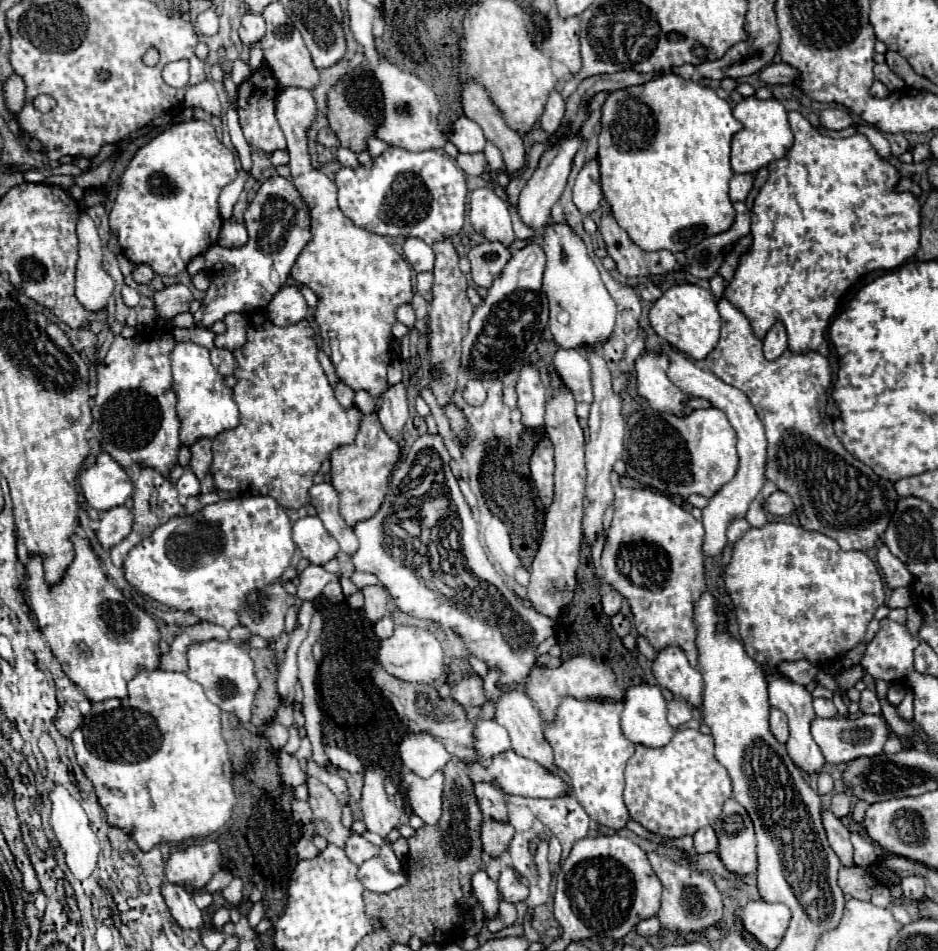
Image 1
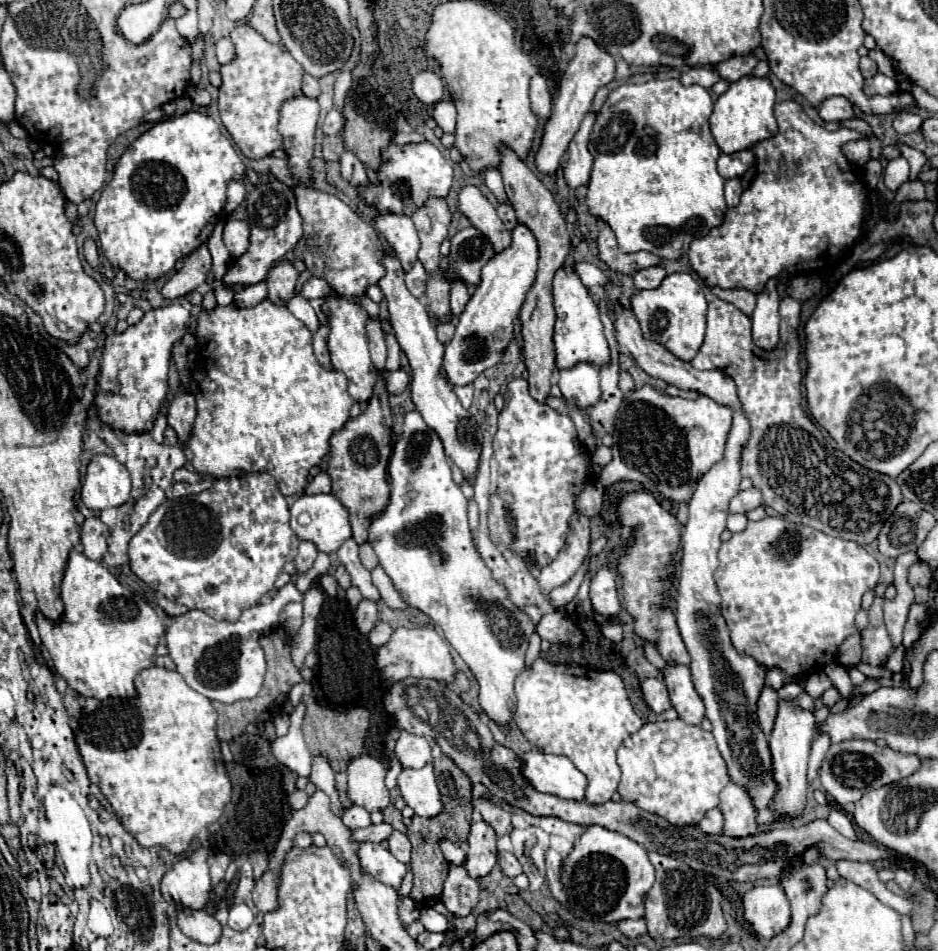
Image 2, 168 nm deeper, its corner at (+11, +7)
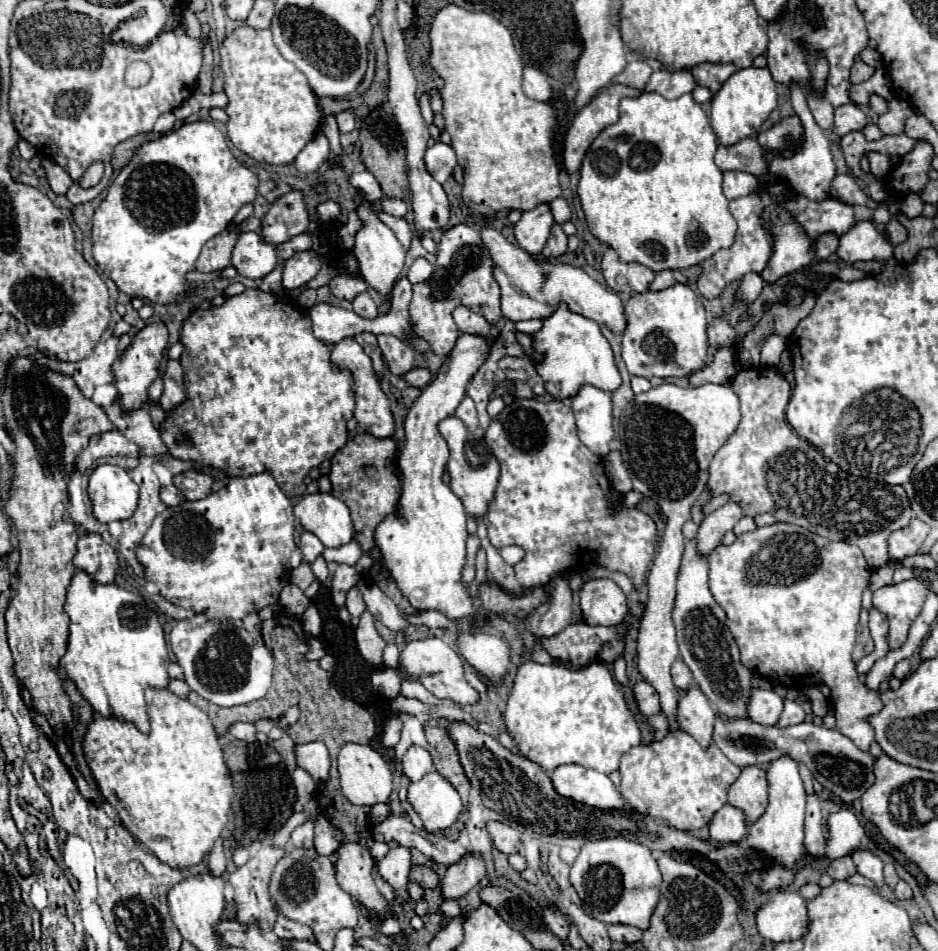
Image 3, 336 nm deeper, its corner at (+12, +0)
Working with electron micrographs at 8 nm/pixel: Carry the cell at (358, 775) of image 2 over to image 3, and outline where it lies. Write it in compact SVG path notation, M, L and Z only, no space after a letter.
M346 743L338 753L338 773L340 773L342 793L354 805L372 807L376 803L386 803L392 793L392 771L384 761L384 757L370 745Z

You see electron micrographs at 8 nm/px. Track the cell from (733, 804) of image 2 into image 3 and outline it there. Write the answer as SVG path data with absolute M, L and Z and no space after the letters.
M758 765L744 767L740 777L730 787L728 803L746 811L746 817L750 817L750 823L754 823L768 805L766 769Z

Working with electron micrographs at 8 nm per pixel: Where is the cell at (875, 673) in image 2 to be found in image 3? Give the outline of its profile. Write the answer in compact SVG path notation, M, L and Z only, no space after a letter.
M776 523L770 527L756 527L750 533L738 535L736 541L732 545L718 545L718 549L714 549L714 553L710 555L710 591L716 599L716 603L726 611L726 625L740 649L740 661L744 667L748 667L752 673L758 673L766 679L770 679L772 683L780 683L786 687L792 685L828 685L830 687L830 705L834 709L834 717L836 717L836 731L840 731L842 735L846 735L856 747L860 747L862 751L868 751L870 743L874 741L874 729L868 723L870 715L876 715L884 705L880 701L878 691L868 689L860 679L858 673L854 669L854 661L852 661L852 649L856 643L856 627L858 627L858 615L860 615L860 599L862 599L862 591L868 587L870 581L870 567L866 565L866 559L862 557L862 551L856 545L850 545L846 541L830 541L826 537L820 537L816 533L810 533L808 529L802 529L798 525L788 525L788 523Z

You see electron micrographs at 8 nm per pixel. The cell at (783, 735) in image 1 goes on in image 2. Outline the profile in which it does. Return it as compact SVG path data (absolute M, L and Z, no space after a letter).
M769 686L763 688L759 702L757 702L757 716L759 716L759 726L761 730L769 736L773 730L773 722L775 722L775 714L777 714L777 692Z

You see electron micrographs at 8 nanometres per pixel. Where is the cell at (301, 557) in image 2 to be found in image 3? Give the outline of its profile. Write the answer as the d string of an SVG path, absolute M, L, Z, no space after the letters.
M302 531L300 547L302 547L302 553L304 553L304 561L308 561L308 563L312 563L324 551L322 541L314 533L310 533L310 531Z

